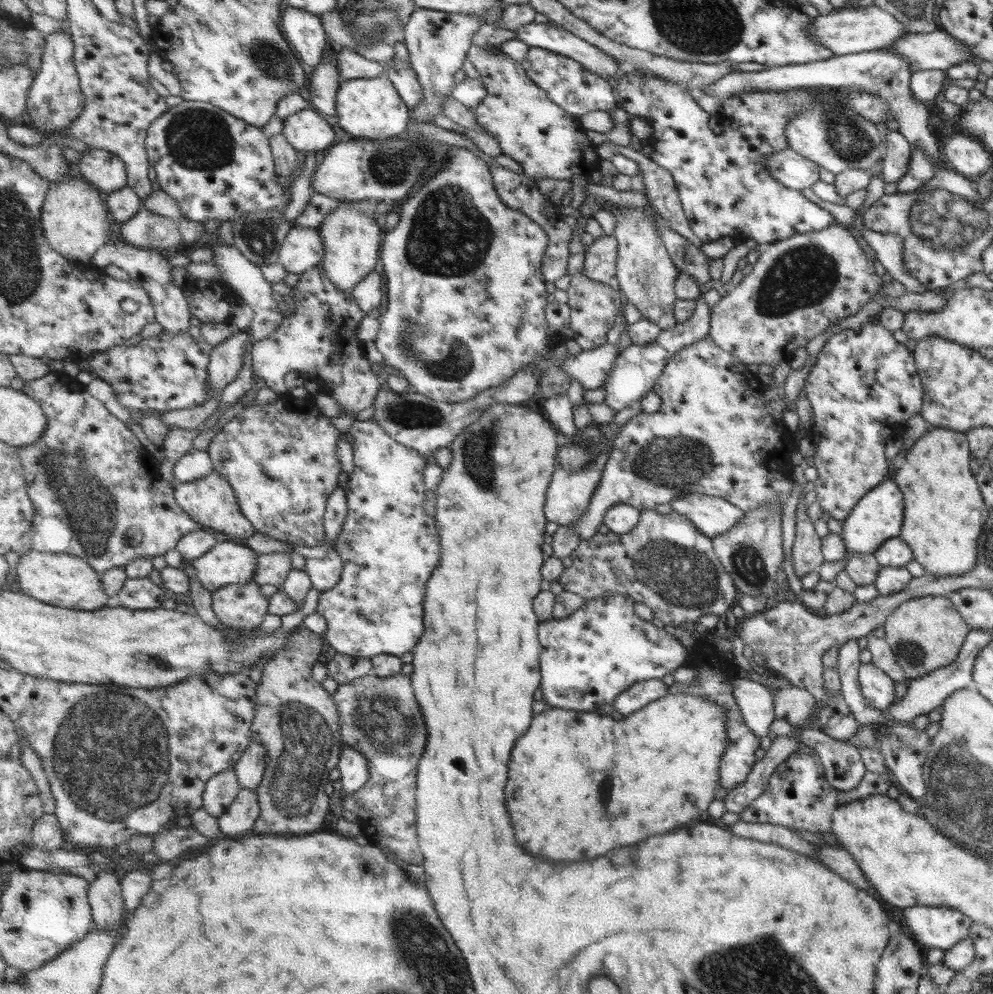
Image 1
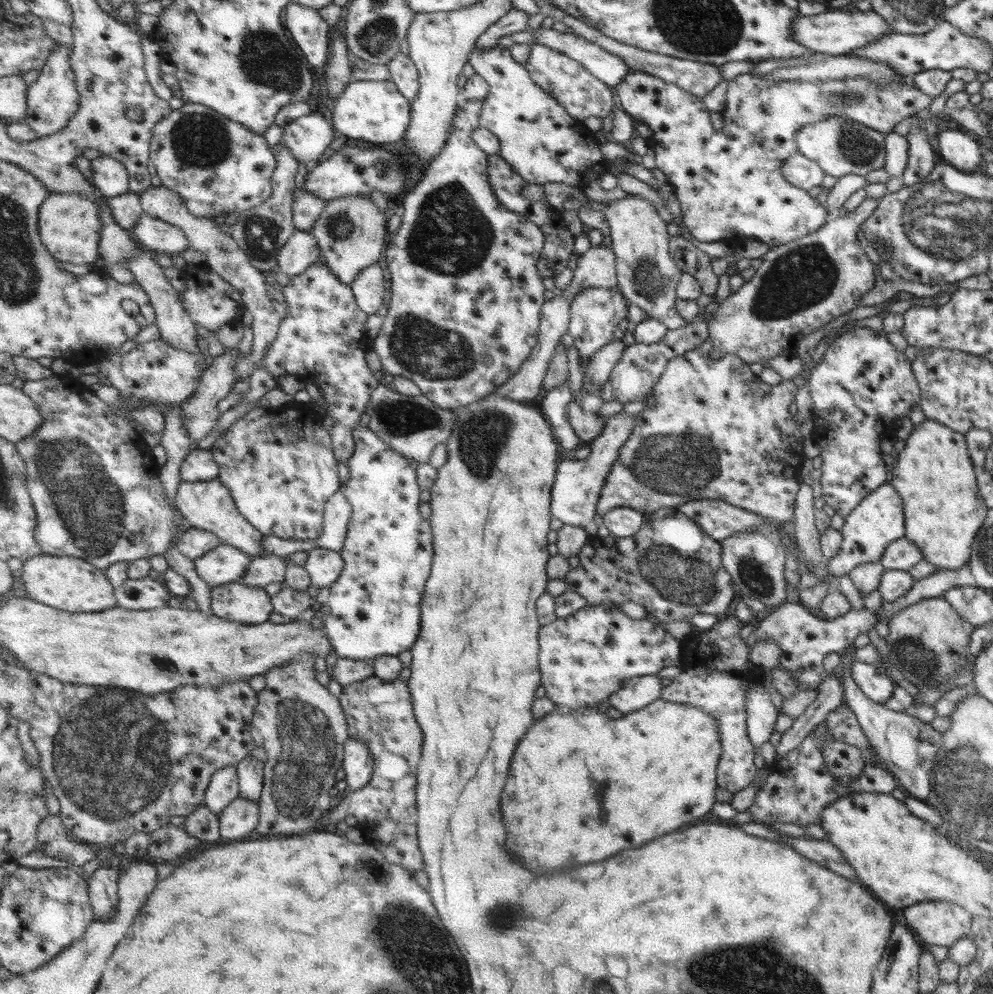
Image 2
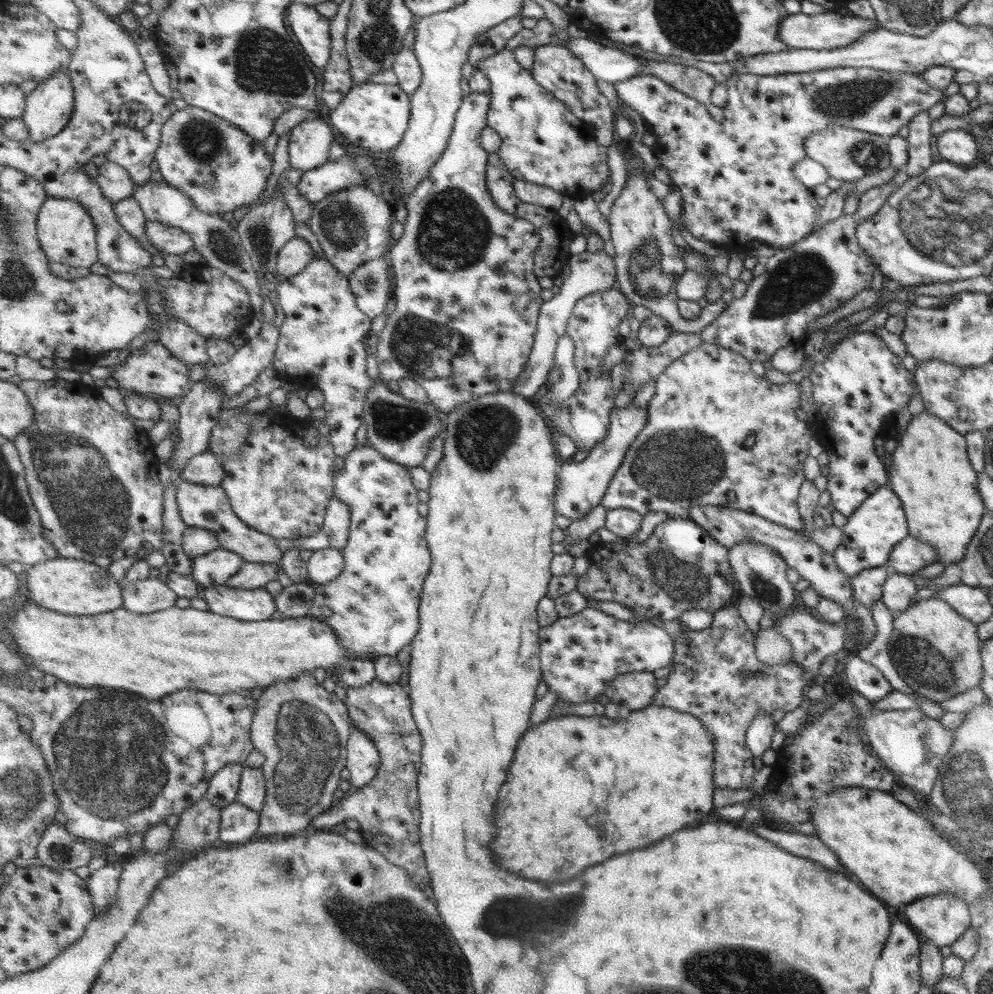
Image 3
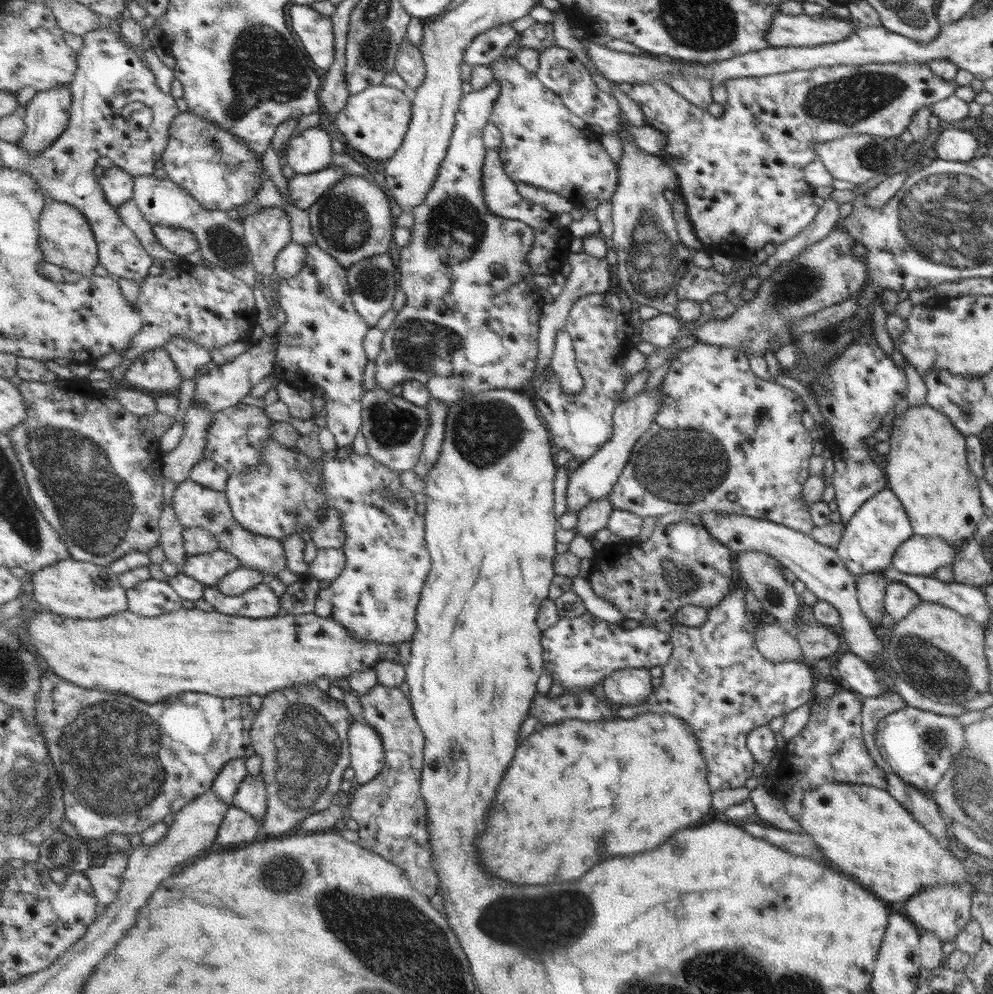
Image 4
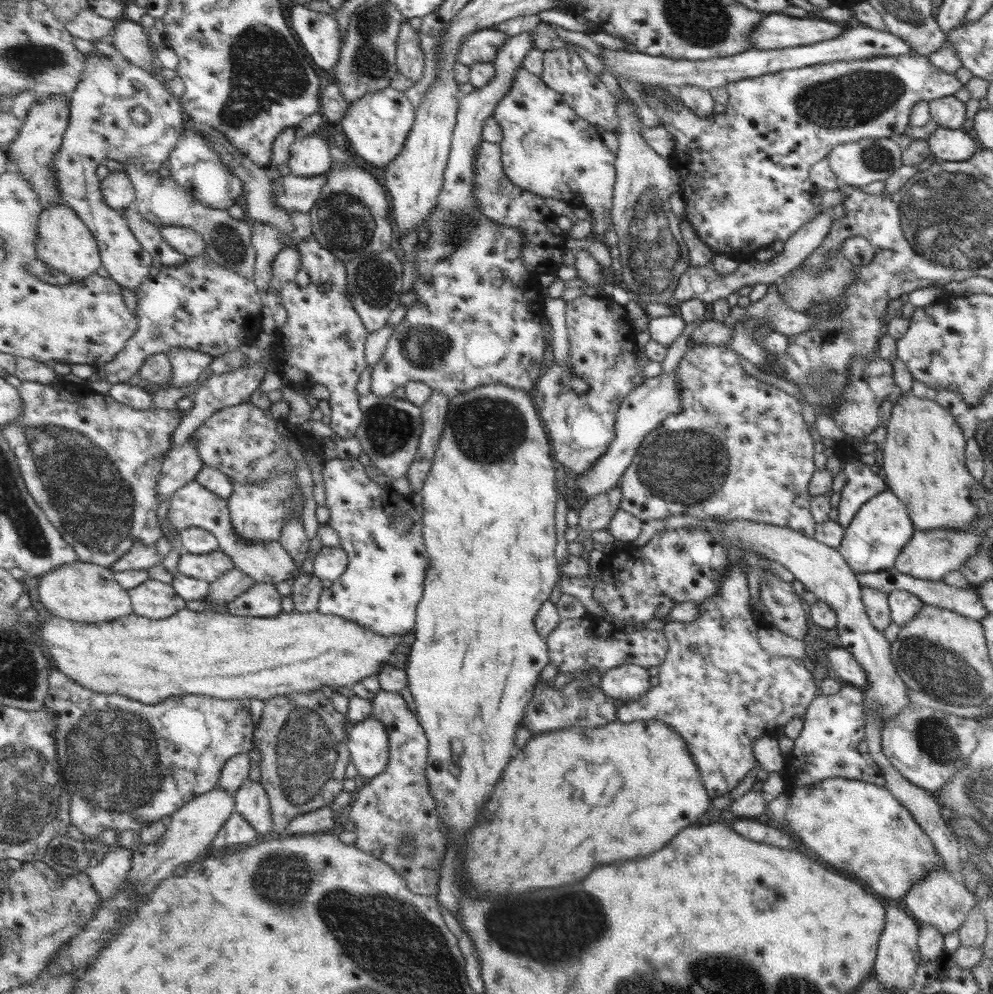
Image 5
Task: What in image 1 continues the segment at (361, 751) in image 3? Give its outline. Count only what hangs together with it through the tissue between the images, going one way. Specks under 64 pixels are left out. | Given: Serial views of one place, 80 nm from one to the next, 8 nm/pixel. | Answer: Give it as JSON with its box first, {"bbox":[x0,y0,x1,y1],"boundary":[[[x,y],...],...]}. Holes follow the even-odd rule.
{"bbox":[338,745,370,794],"boundary":[[[345,745],[338,764],[340,780],[347,794],[361,790],[370,779],[370,760],[355,747]]]}

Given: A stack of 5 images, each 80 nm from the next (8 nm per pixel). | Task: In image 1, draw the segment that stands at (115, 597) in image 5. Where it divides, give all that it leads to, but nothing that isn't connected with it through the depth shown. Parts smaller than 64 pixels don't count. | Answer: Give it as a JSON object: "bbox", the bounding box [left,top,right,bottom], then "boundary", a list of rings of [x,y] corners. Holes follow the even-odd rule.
{"bbox":[16,550,112,611],"boundary":[[[31,550],[27,552],[27,555],[20,556],[16,568],[22,592],[43,601],[45,604],[81,611],[96,611],[99,608],[112,605],[101,576],[82,557]]]}

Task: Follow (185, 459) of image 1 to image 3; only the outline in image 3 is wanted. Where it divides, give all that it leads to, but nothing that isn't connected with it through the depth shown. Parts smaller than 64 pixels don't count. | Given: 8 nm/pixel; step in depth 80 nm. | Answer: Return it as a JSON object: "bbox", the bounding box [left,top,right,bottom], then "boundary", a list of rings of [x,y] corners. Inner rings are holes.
{"bbox":[181,449,226,485],"boundary":[[[210,449],[191,458],[181,478],[201,485],[221,485],[226,476],[222,460]]]}

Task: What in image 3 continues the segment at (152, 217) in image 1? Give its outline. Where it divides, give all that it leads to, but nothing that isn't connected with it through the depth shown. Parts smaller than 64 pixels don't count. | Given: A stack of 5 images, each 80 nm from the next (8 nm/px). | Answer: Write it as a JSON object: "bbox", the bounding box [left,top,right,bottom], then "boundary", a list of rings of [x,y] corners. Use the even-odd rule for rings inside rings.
{"bbox":[146,220,194,256],"boundary":[[[147,220],[146,233],[150,241],[163,253],[182,256],[194,248],[194,240],[182,228]]]}

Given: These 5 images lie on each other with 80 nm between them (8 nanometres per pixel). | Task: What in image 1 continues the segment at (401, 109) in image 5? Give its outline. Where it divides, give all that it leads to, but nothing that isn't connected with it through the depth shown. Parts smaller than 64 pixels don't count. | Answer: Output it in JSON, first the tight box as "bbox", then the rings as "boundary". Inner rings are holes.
{"bbox":[335,76,411,140],"boundary":[[[381,76],[373,79],[343,79],[338,92],[338,116],[335,126],[341,138],[359,138],[370,140],[395,139],[401,132],[405,132],[411,110],[398,88],[387,77]]]}

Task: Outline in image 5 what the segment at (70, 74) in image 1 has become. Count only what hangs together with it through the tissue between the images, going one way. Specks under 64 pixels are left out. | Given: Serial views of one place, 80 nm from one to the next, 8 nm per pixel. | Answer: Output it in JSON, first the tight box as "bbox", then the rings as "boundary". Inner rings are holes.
{"bbox":[2,94,69,210],"boundary":[[[69,94],[41,95],[41,99],[33,105],[31,111],[26,115],[21,134],[11,144],[2,146],[3,151],[8,154],[10,168],[18,170],[30,181],[45,210],[54,204],[65,204],[56,177],[54,159],[59,152],[59,147],[63,145],[63,138],[66,136],[69,126]]]}

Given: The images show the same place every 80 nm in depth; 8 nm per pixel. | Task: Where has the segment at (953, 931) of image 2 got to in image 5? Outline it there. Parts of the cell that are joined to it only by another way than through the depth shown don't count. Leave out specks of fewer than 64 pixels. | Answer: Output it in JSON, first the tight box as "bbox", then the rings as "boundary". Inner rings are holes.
{"bbox":[902,871,976,934],"boundary":[[[929,871],[926,876],[916,880],[902,896],[903,904],[908,914],[917,924],[930,924],[942,934],[957,930],[965,920],[970,908],[976,904],[971,891],[965,889],[965,885],[957,882],[947,871]]]}

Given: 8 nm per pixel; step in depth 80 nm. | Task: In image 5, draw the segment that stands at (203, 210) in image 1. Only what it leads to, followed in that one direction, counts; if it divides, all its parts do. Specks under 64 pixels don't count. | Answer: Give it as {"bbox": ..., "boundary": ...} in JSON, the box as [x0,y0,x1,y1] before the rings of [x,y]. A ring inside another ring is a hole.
{"bbox":[168,117,246,209],"boundary":[[[188,117],[187,120],[183,135],[177,147],[171,152],[168,162],[171,178],[182,184],[189,192],[194,193],[208,207],[227,209],[233,204],[243,202],[243,196],[246,194],[246,189],[243,188],[244,182],[231,172],[229,165],[225,164],[218,152],[211,147],[209,135],[203,133],[199,127],[195,127]]]}

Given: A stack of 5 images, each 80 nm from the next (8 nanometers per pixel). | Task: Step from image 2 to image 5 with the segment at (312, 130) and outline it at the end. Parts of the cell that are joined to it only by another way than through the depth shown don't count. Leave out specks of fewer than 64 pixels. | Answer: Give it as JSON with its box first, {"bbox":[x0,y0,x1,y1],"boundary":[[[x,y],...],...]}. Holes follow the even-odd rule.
{"bbox":[287,134,334,176],"boundary":[[[318,134],[297,139],[290,151],[287,165],[293,175],[321,176],[328,173],[334,165],[329,152],[329,142]]]}

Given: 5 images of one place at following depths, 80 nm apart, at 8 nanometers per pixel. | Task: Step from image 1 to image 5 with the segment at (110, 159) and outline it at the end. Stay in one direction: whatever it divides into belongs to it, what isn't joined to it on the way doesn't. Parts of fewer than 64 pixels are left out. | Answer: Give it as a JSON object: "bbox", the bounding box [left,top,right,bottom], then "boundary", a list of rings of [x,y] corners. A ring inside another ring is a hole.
{"bbox":[103,170,136,211],"boundary":[[[124,170],[111,172],[103,179],[103,198],[116,211],[133,206],[136,200],[134,183]]]}

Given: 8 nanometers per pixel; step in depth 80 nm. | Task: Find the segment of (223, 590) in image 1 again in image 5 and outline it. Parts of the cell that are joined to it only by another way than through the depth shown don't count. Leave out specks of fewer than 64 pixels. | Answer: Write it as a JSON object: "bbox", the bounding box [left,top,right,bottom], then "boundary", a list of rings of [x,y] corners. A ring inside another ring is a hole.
{"bbox":[225,582,283,619],"boundary":[[[256,582],[233,602],[225,604],[225,607],[233,615],[267,619],[281,613],[281,600],[283,595],[279,594],[275,584]]]}

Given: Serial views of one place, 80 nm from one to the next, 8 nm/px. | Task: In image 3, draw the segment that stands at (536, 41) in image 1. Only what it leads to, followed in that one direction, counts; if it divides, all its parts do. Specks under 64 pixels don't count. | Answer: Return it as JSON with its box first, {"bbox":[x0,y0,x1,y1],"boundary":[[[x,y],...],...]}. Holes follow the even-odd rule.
{"bbox":[563,36,645,86],"boundary":[[[590,36],[567,38],[563,48],[575,53],[596,78],[615,86],[618,83],[642,76],[645,69],[635,55],[599,44]]]}

